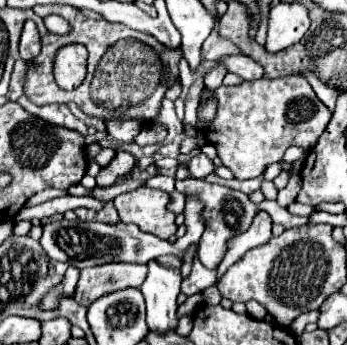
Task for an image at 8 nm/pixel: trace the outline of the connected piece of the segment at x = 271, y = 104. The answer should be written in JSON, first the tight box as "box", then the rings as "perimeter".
{"box":[203,75,331,179],"perimeter":[[[289,75],[289,77],[277,77],[277,79],[257,79],[257,81],[243,81],[235,87],[219,87],[213,91],[219,109],[217,117],[203,127],[209,143],[215,145],[221,161],[225,167],[233,171],[237,179],[253,179],[263,175],[265,167],[269,163],[277,163],[283,157],[283,151],[289,145],[299,145],[303,149],[311,149],[325,127],[331,121],[331,111],[319,101],[319,97],[313,93],[311,85],[301,75]]]}

